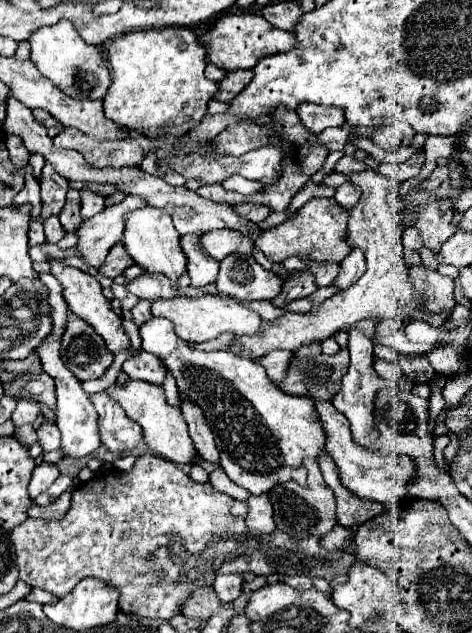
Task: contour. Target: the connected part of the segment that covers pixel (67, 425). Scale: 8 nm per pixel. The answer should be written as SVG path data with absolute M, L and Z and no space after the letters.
M40 274L42 282L48 286L50 296L48 296L48 304L52 306L52 320L54 320L54 328L52 334L38 346L38 354L44 366L44 372L50 374L56 382L56 398L58 398L58 406L56 406L56 416L60 418L60 432L62 432L62 450L66 452L68 458L84 458L88 454L92 454L96 448L102 446L100 442L100 434L98 434L98 426L96 426L96 408L90 402L90 396L82 390L80 382L76 380L76 376L64 366L64 362L60 360L60 338L64 334L64 326L66 326L66 314L68 314L68 306L66 300L62 296L62 288L60 282L52 276L52 274Z

